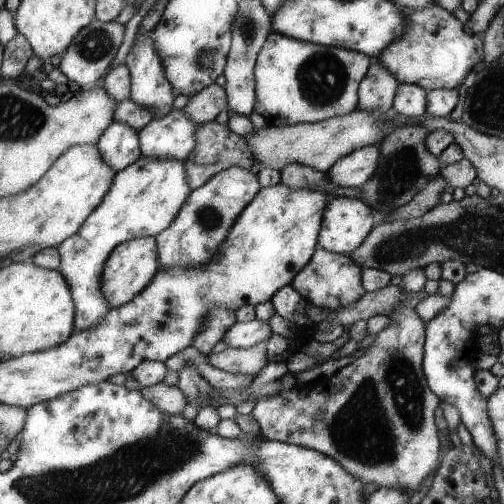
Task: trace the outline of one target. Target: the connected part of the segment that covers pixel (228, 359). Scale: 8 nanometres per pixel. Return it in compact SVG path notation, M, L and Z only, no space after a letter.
M262 341L247 349L227 347L222 352L208 354L208 360L212 366L232 374L257 375L267 362L266 345Z

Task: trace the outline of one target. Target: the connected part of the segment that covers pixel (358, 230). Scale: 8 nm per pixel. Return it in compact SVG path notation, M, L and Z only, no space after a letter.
M337 196L323 212L318 248L350 256L376 225L374 208L360 198Z

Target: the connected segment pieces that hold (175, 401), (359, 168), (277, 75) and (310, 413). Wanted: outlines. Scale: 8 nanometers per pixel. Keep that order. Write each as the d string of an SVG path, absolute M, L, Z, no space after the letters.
M164 381L144 387L140 392L163 413L172 416L181 415L184 407L189 404L186 395L178 385L168 385Z
M378 144L356 149L338 160L326 175L334 185L344 188L360 187L374 174L379 156Z
M272 31L255 64L256 104L253 110L261 114L268 124L278 126L315 123L351 113L358 108L359 84L366 78L371 61L367 54L352 49L319 45Z
M399 306L393 313L386 315L393 321L385 329L382 329L377 335L372 346L357 354L356 359L346 365L342 371L334 373L331 376L324 376L320 380L311 377L311 381L296 384L291 389L284 389L275 395L260 399L251 412L257 420L258 427L261 428L261 434L269 441L282 441L283 443L292 443L311 448L339 461L348 472L355 477L359 477L363 484L374 482L378 487L400 487L410 494L414 494L423 480L432 474L432 470L438 466L438 428L434 424L434 414L436 408L442 406L442 401L435 392L432 392L430 385L427 383L427 377L423 371L424 347L426 346L426 322L422 320L417 310L412 307Z

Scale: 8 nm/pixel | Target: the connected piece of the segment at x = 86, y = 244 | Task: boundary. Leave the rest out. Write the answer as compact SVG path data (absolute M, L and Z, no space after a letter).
M142 155L134 164L118 173L115 186L96 212L87 218L82 230L59 246L63 256L60 271L70 282L77 302L76 333L102 323L112 310L103 291L105 268L111 254L122 243L138 237L155 237L170 227L192 191L186 162L176 158L164 160Z

